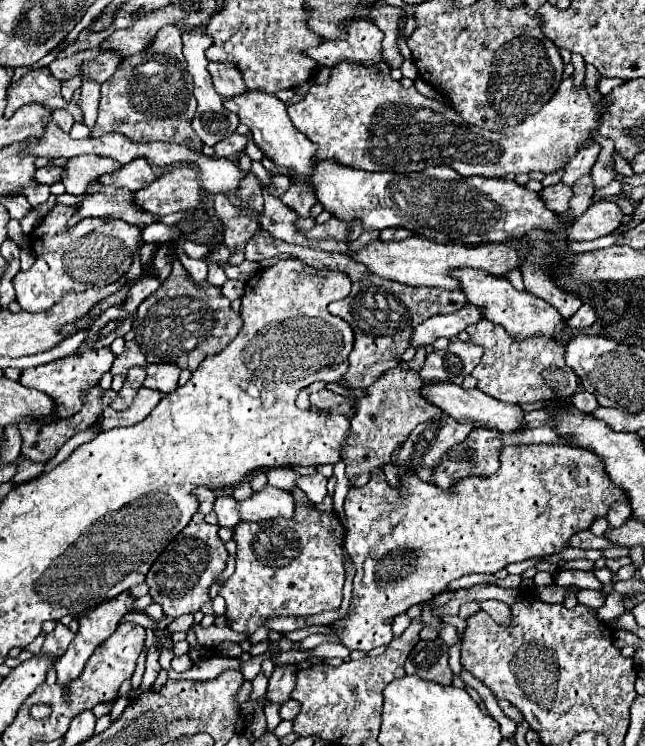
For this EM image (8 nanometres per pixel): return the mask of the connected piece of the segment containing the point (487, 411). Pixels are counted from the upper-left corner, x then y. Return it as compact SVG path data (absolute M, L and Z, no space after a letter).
M425 384L423 396L427 396L427 400L431 400L431 404L443 408L443 412L453 416L455 420L471 422L475 428L491 428L491 430L509 434L509 432L521 432L527 426L525 410L519 404L495 400L489 394L481 392L479 388L465 390L465 388L455 386L455 384Z

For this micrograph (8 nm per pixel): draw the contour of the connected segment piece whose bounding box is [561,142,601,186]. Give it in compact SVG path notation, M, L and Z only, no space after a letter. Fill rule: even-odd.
M591 142L589 146L583 146L575 158L571 158L565 166L565 174L561 178L561 182L567 186L573 186L581 176L589 174L597 156L601 152L601 146L597 142Z

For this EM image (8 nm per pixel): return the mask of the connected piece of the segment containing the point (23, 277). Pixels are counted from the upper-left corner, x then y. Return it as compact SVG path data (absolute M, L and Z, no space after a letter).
M56 204L29 236L35 264L13 278L17 302L27 312L45 312L67 292L83 292L113 284L127 274L133 262L135 248L141 240L139 228L117 218L87 218L69 228L67 221L74 212L72 206Z

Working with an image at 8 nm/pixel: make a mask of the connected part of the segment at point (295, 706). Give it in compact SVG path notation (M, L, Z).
M291 698L291 700L287 700L287 702L281 706L279 716L281 716L283 720L293 720L293 718L299 714L299 710L301 710L301 704Z

